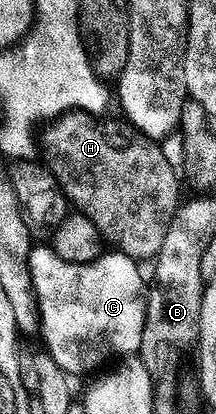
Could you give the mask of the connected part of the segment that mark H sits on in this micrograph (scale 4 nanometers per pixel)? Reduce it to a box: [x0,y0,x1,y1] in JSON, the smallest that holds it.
[40,113,180,261]

